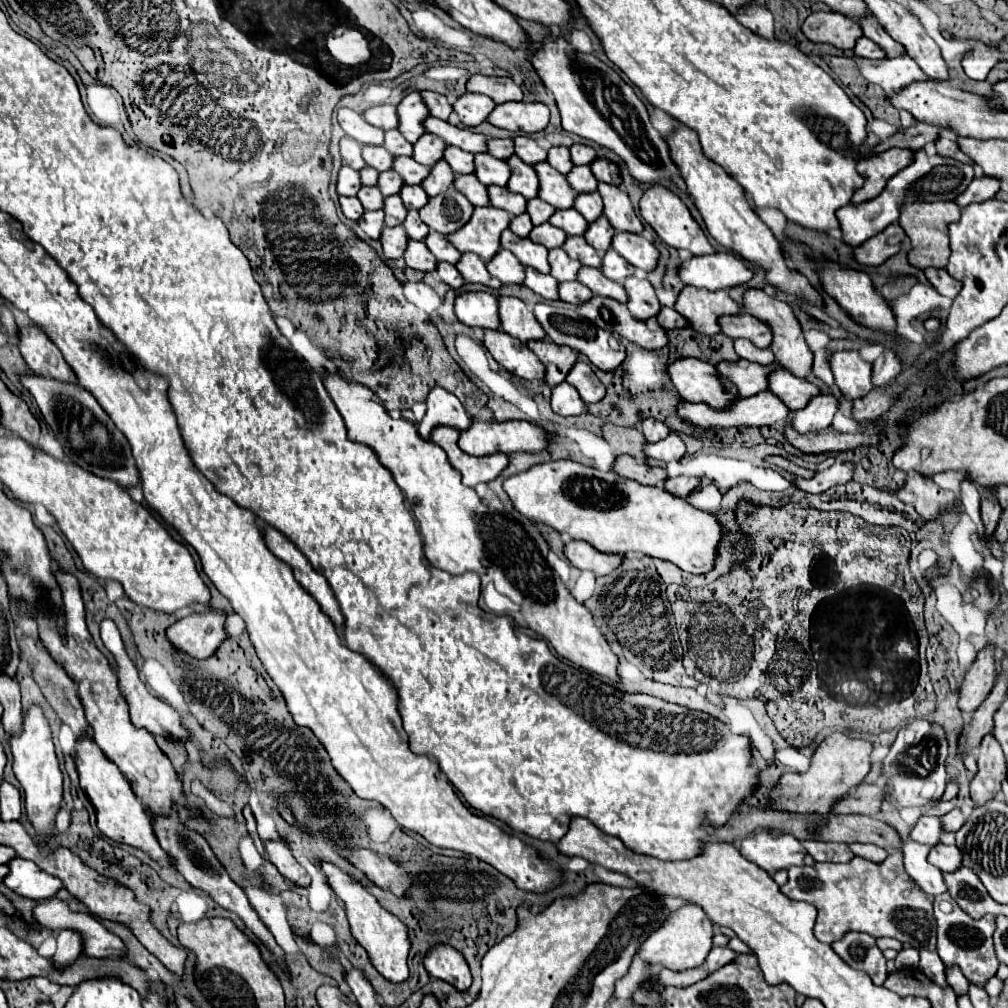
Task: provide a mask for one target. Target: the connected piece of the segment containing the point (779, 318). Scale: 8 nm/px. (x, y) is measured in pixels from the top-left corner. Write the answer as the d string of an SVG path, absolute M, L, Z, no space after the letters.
M751 289L751 291L747 291L747 293L745 293L745 299L743 299L743 307L745 307L749 313L753 313L755 317L763 319L763 321L771 327L771 331L773 331L771 351L775 353L777 363L783 365L789 373L795 373L797 377L809 377L811 365L813 365L813 353L811 353L811 349L807 347L807 343L805 343L801 325L799 325L799 321L795 319L793 309L791 309L787 303L777 301L775 297L771 297L769 293L765 293L765 291L761 291L761 289Z

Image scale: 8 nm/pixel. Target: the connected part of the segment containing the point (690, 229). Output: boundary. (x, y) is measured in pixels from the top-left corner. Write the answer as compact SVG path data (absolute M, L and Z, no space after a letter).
M653 185L649 187L641 201L639 201L639 213L641 217L655 229L655 233L669 245L675 249L687 249L693 255L707 255L707 253L715 253L715 249L711 247L709 241L705 241L705 235L699 233L699 225L695 223L695 219L691 217L689 211L683 211L683 201L671 193L669 189L665 189L663 185Z

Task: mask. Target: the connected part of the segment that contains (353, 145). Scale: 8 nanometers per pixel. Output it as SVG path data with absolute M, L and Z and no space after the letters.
M343 137L341 139L341 157L343 157L343 161L349 165L349 167L353 167L353 169L363 169L365 167L365 161L363 161L363 157L361 157L361 143L357 143L357 141L353 141L351 137Z

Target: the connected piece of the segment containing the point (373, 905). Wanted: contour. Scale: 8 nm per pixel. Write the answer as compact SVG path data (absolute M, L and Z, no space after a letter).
M319 861L319 865L321 865L323 875L327 877L327 883L331 885L331 889L335 891L339 901L343 901L343 905L345 905L345 913L347 913L347 919L351 925L351 935L369 953L373 967L391 983L407 981L407 977L409 977L409 967L407 967L409 929L407 929L407 925L403 925L403 921L399 921L393 913L383 909L381 903L349 873L345 873L343 869L339 869L337 865L333 865L329 861Z

